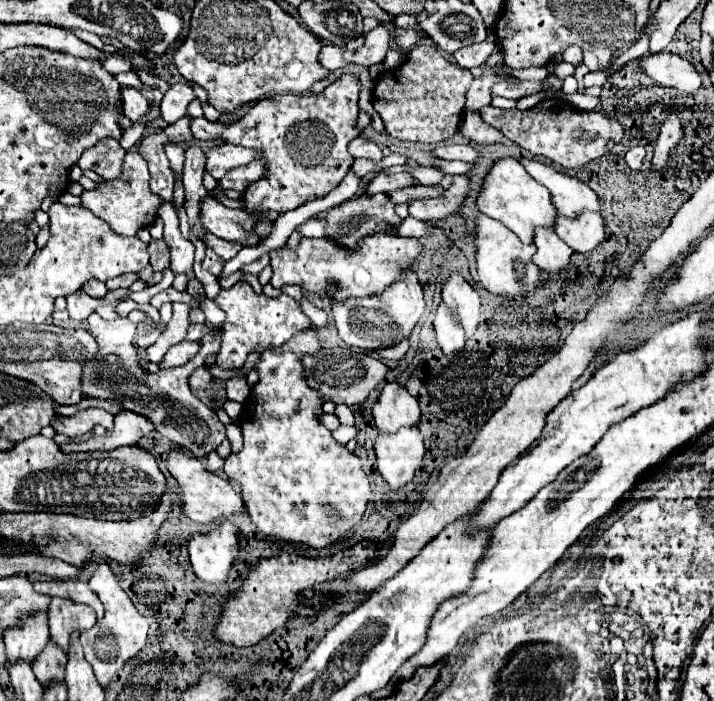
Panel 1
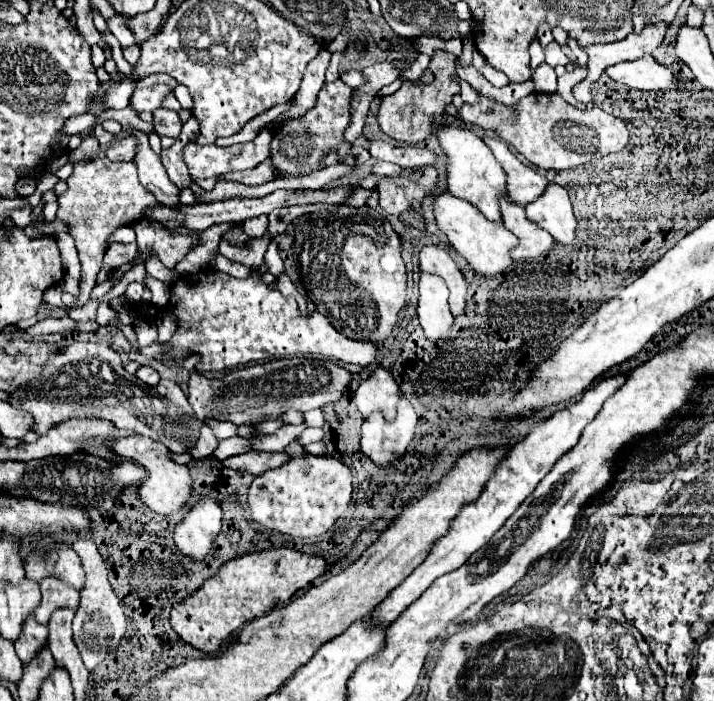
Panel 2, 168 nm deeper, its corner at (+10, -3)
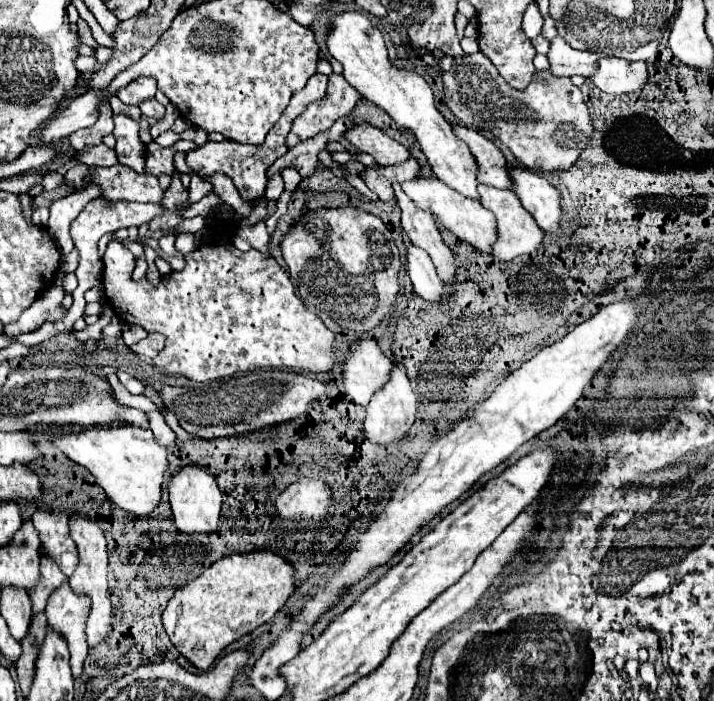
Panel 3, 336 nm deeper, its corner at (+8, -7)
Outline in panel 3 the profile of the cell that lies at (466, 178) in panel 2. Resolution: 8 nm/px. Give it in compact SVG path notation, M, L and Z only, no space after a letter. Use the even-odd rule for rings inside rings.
M345 11L335 15L327 23L327 27L327 49L343 65L343 75L351 83L351 87L355 87L361 97L385 111L397 125L407 129L419 141L421 151L425 153L427 163L431 165L439 181L465 197L479 199L475 159L469 147L453 135L449 121L437 111L433 91L427 81L413 69L405 71L391 65L383 35L367 15L357 11Z

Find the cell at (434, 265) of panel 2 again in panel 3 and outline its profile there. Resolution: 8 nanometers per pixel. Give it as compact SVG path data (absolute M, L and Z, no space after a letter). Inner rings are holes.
M393 183L395 189L395 197L397 197L397 205L401 207L401 225L407 231L407 235L411 237L411 241L425 249L429 253L429 257L433 259L437 273L443 281L451 281L451 277L455 275L455 255L449 251L449 247L445 247L439 227L435 223L435 215L427 209L419 209L401 189L399 183Z

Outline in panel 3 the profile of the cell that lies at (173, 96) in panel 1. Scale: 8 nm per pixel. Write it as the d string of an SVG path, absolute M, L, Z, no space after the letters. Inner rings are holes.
M139 77L133 79L127 87L121 87L117 91L117 97L125 103L125 105L139 105L141 101L147 101L151 97L155 97L157 91L157 83L151 77Z

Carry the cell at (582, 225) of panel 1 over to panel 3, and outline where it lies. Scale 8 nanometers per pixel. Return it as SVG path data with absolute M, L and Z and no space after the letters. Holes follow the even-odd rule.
M509 167L513 193L521 199L523 207L535 217L539 227L547 233L557 233L561 219L559 191L541 175L523 167Z

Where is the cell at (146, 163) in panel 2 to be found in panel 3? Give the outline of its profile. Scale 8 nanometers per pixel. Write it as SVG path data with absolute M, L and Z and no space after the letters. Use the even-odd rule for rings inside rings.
M113 115L115 121L115 139L117 139L117 159L121 165L127 165L143 173L145 165L145 145L139 139L139 123L127 115Z

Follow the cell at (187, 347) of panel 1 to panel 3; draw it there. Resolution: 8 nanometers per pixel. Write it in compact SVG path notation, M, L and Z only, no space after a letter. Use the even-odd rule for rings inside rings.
M117 371L117 377L119 377L121 385L123 385L129 393L133 393L133 395L141 395L141 393L145 391L145 385L143 385L141 379L137 379L137 377L129 375L129 373L123 373L123 371Z

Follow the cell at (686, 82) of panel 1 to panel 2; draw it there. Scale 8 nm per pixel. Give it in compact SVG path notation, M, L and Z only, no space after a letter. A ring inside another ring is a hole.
M645 55L637 61L623 61L613 67L607 67L605 73L631 87L631 89L641 89L641 91L663 91L663 89L675 89L683 91L685 81L679 79L671 67L657 63L651 55Z

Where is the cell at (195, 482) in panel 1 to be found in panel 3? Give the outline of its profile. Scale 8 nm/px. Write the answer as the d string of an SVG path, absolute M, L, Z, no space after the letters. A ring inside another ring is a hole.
M137 425L91 427L79 433L53 433L49 441L71 461L85 467L117 507L135 515L145 515L159 505L161 483L167 471L167 453L157 445L149 429Z

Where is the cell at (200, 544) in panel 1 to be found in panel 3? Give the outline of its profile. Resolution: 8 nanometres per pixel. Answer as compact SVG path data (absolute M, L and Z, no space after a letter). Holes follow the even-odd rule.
M183 465L169 479L169 503L173 509L175 525L181 533L207 533L213 531L219 523L221 513L221 491L215 483L215 477L201 465Z

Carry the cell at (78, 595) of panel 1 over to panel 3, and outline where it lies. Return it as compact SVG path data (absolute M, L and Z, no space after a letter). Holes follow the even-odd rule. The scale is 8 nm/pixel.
M37 509L31 517L35 529L39 531L43 549L55 559L59 569L71 577L79 559L75 541L69 537L67 527L67 513L65 511L41 511Z

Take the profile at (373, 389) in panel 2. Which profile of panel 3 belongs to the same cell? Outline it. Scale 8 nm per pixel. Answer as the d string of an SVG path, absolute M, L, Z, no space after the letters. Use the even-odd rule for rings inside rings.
M349 335L345 355L341 357L341 377L343 377L343 385L345 385L347 393L353 397L353 401L367 407L371 395L375 391L379 391L387 383L391 365L393 365L391 359L379 349L379 345L377 345L377 341L373 337Z

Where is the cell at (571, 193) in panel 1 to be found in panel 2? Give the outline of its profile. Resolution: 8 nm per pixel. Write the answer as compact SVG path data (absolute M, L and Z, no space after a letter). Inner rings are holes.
M485 139L485 143L491 147L493 155L503 165L503 169L507 173L509 195L517 203L521 203L521 205L533 203L533 199L537 199L537 195L541 195L541 191L545 191L545 187L551 183L545 175L539 175L535 169L523 165L509 151L509 147L503 141L499 141L499 139Z

